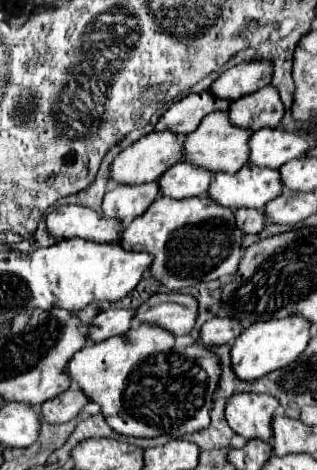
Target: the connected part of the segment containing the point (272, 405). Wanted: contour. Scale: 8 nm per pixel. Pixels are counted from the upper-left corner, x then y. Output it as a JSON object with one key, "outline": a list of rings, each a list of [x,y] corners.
{"outline":[[[234,394],[226,404],[226,420],[230,428],[250,438],[272,442],[272,418],[278,408],[278,400],[270,394]]]}

